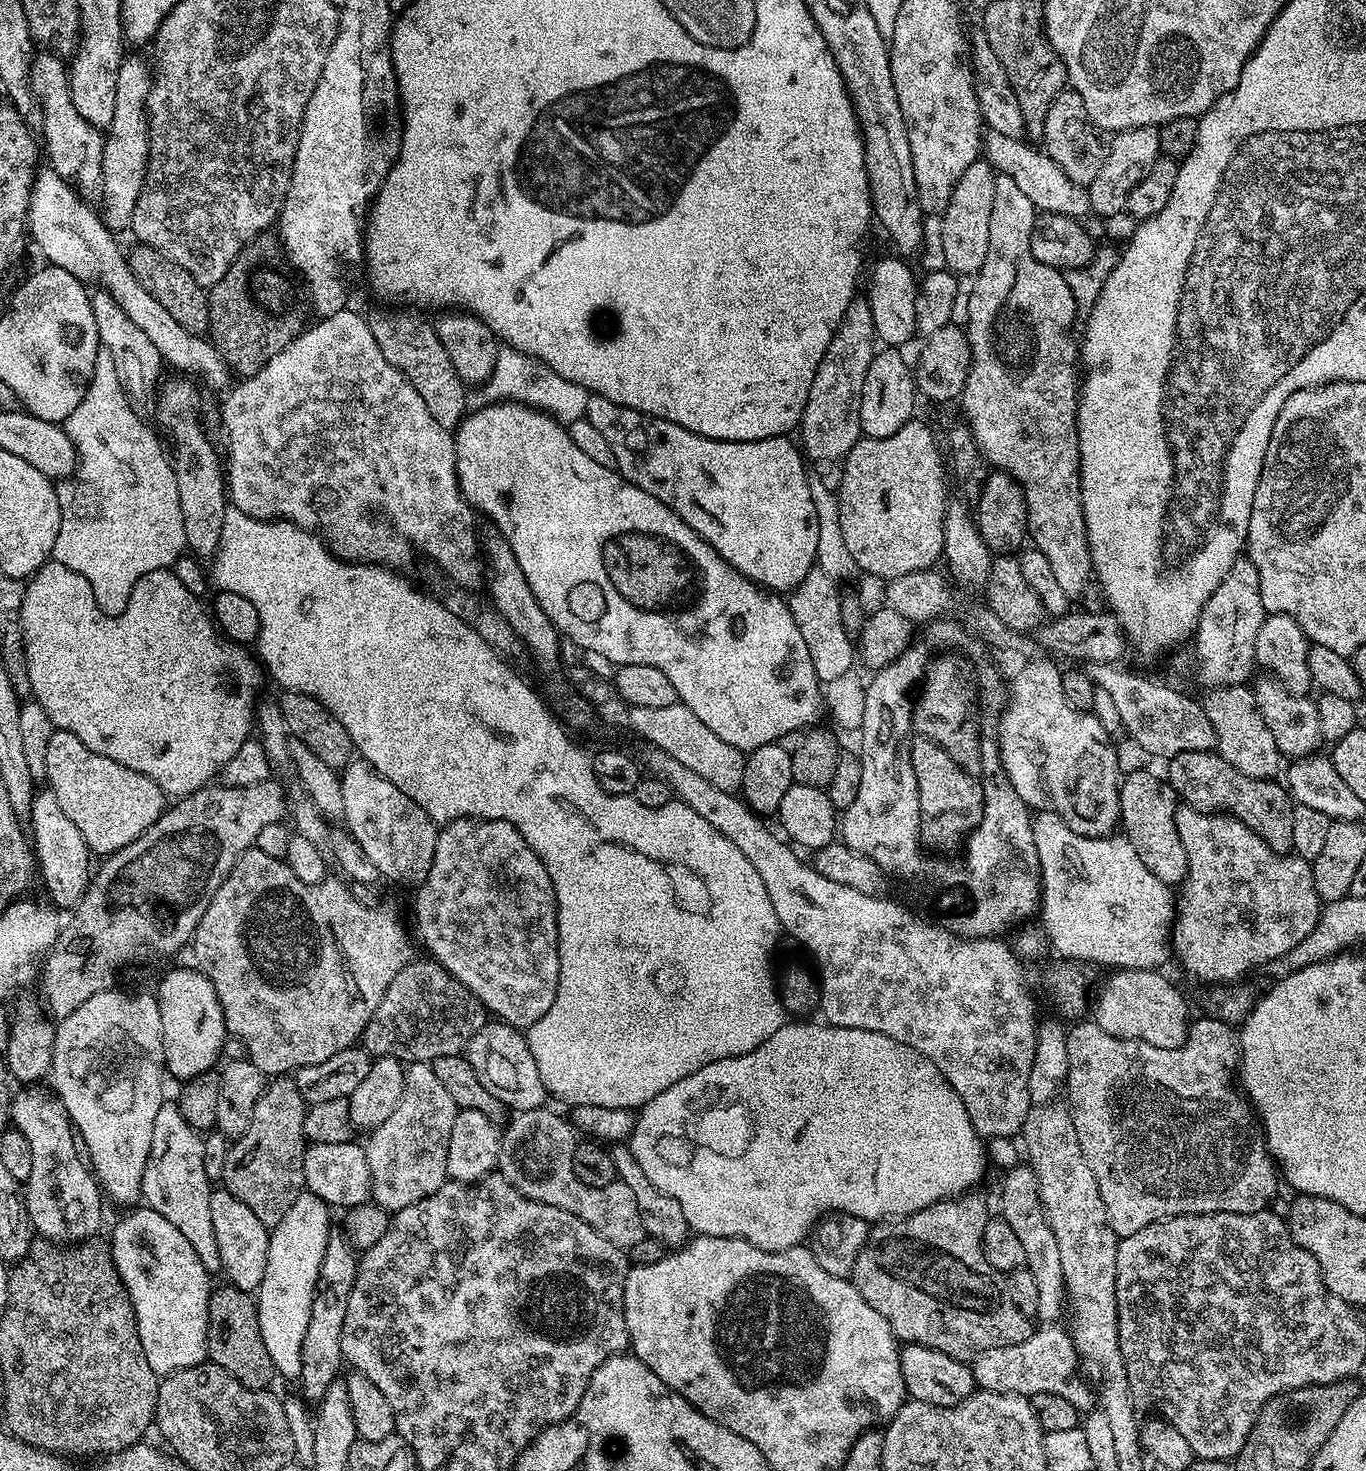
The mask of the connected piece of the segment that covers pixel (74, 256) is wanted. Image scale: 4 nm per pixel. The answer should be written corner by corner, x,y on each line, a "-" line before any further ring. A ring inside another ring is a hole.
51,166
45,167
45,172
40,170
35,173
35,183
32,185
28,204
26,232
27,235
32,235
33,242
40,247
44,260
49,265
68,270
80,281
93,280
96,286
110,293
114,302
118,302
118,306
126,310
130,322
134,322
134,326
138,326
138,330
143,330
146,338
154,342
160,359
169,369
177,368
180,371
177,373
180,374
194,372
210,387
227,389
230,369
212,345
211,339
187,332
185,328
178,326
178,322
174,322
174,318
170,318
166,308
153,298
150,290
146,290
146,286
142,286
142,282
134,278
125,249
120,249
120,244
116,241
119,239
105,227
97,211
83,203
86,202
80,193

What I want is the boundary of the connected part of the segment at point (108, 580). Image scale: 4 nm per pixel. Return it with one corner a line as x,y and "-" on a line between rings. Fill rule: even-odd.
99,347
84,397
62,424
76,448
78,463
73,475
65,476
55,485
61,526
50,556
55,563
82,574
90,582
96,605
108,616
117,616
126,610
138,578
154,570
171,569
172,563
186,552
176,475
161,437
156,437
135,411
139,412
130,403
122,382
118,382
114,358

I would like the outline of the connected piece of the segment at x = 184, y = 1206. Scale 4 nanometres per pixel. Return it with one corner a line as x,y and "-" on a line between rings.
165,1102
154,1118
154,1134
150,1142
150,1154
146,1170
142,1174
140,1195
143,1203
152,1208
166,1222
170,1222
194,1246
194,1254
202,1258
202,1266
210,1274
221,1271
218,1241
214,1238
214,1226
210,1222
210,1194
214,1184
208,1179
204,1166
204,1136
186,1122
176,1102

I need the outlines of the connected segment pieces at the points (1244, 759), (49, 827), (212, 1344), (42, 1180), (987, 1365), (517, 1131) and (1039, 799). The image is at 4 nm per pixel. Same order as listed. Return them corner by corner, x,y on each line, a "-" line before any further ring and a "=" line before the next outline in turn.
1229,684
1227,686
1216,686
1211,689
1208,697
1203,697
1202,703
1206,712
1206,718
1216,731
1216,743
1218,751
1234,770
1242,770
1250,778
1259,780
1276,780
1281,775
1282,753
1274,743
1274,734
1266,727
1266,722
1262,722
1260,707
1256,704
1256,699
1251,687
1242,684
=
51,790
37,791
32,797
32,808
28,811
26,817
27,823
32,823
32,832
30,828
30,844
34,849
34,860
38,865
38,876
44,879
44,888
48,891
47,899
51,901
57,909
71,910
79,904
80,899
84,896
84,892
88,889
90,883
90,868
88,872
88,856
90,857
90,849
86,838
82,838
78,826
74,826
74,822
70,822
70,818
66,818
66,814
62,811
62,806
58,806
58,798
54,798
=
231,1286
213,1287
208,1307
208,1354
211,1363
222,1366
242,1386
267,1389
276,1368
270,1362
266,1342
262,1342
262,1330
258,1330
258,1310
255,1299
249,1293
=
28,1086
12,1098
11,1123
30,1142
30,1178
23,1189
28,1218
45,1241
84,1242
99,1233
96,1231
104,1216
100,1209
102,1189
78,1147
78,1136
64,1104
59,1096
42,1089
=
1040,1326
1033,1331
1026,1342
1018,1342
1014,1346
998,1346
994,1350
986,1350
981,1356
971,1361
972,1377
976,1380
977,1389
994,1392
1013,1392
1016,1396
1031,1397
1034,1394
1058,1394
1071,1402
1080,1413
1084,1414
1093,1407
1094,1397
1092,1389
1086,1383
1078,1367
1075,1344
1071,1335
1064,1332
1060,1326
=
545,1106
525,1112
516,1112
513,1115
514,1118
509,1122
508,1129
506,1127
503,1129
500,1138
499,1175
504,1176
506,1182
510,1182
510,1186
514,1186
514,1190
518,1190
526,1198
530,1198
534,1202
542,1202
546,1206
558,1206
562,1210
582,1218
582,1222
586,1222
594,1230
598,1230
598,1234
602,1234
602,1238
614,1242
619,1248
631,1250
638,1242
642,1242
645,1234
642,1215
638,1214
637,1200
635,1200
630,1186
619,1182
601,1188
586,1186
586,1182
582,1182
572,1169
574,1150
578,1143
577,1133
565,1117
563,1120
558,1113
551,1112
550,1108
=
1033,659
1016,677
1013,678
1012,684
1010,680
1010,695
1006,700
1006,707
1000,718
1000,757
1002,758
1002,766
1004,773
1008,777
1010,786
1014,786
1014,790
1018,794
1018,798
1022,798
1022,802
1028,805
1029,809
1036,812
1053,812
1062,818
1062,822
1066,822
1066,826
1070,826
1070,830
1074,830
1080,836
1111,836
1117,831
1120,823
1120,782
1122,779
1122,771
1120,772
1120,760
1116,757
1116,748
1112,745
1112,740
1108,737
1108,732
1104,729
1102,721
1092,712
1083,712
1074,706
1070,706
1070,702
1066,702
1066,694
1062,694
1062,675
1061,669
1056,669
1048,660

